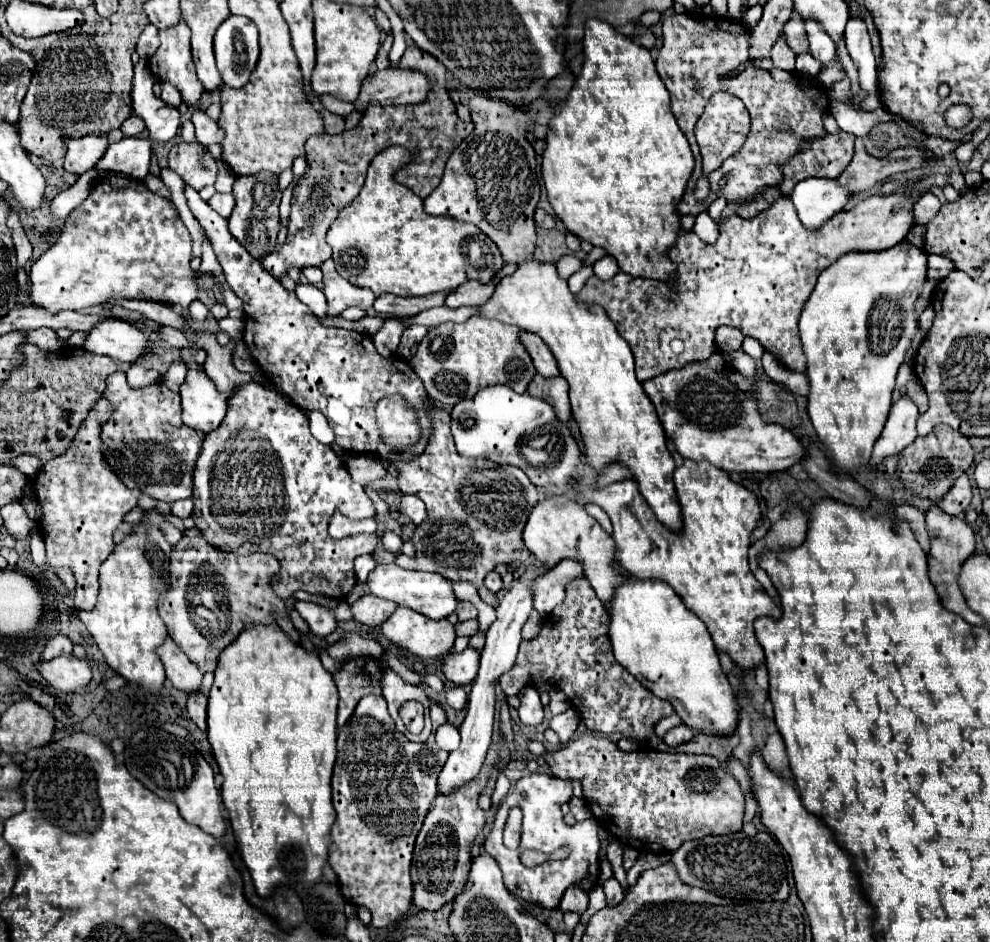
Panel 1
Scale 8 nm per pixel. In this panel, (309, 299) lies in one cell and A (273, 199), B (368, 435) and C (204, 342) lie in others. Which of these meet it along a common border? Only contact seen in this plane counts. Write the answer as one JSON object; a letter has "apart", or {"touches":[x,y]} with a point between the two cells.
{"A":"apart","B":{"touches":[305,304]},"C":"apart"}

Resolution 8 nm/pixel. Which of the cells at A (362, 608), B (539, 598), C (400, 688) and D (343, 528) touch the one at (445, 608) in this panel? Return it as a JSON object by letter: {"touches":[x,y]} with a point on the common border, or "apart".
{"A":{"touches":[384,598]},"B":"apart","C":"apart","D":"apart"}

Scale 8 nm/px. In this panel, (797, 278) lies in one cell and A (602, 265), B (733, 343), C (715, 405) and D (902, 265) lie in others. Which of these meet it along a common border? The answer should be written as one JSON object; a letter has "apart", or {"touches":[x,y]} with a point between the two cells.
{"A":{"touches":[606,279]},"B":{"touches":[726,325]},"C":{"touches":[680,367]},"D":{"touches":[816,283]}}

